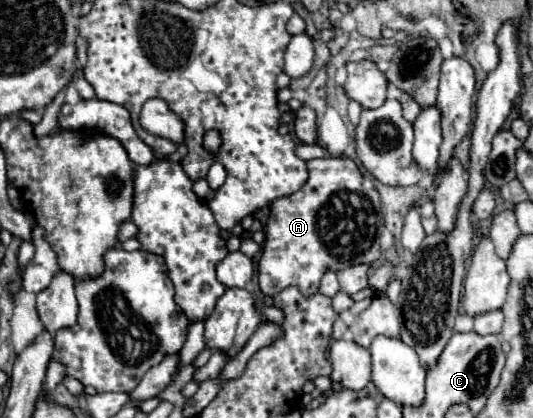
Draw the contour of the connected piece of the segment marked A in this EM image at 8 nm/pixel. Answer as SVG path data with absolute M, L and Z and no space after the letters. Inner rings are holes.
M310 159L308 181L292 195L280 197L270 203L270 217L266 225L266 241L262 247L262 259L258 263L258 283L264 295L276 295L286 287L298 287L304 297L318 293L320 279L326 271L342 271L352 265L372 265L380 259L384 215L382 201L376 189L366 191L362 187L362 173L352 159Z

